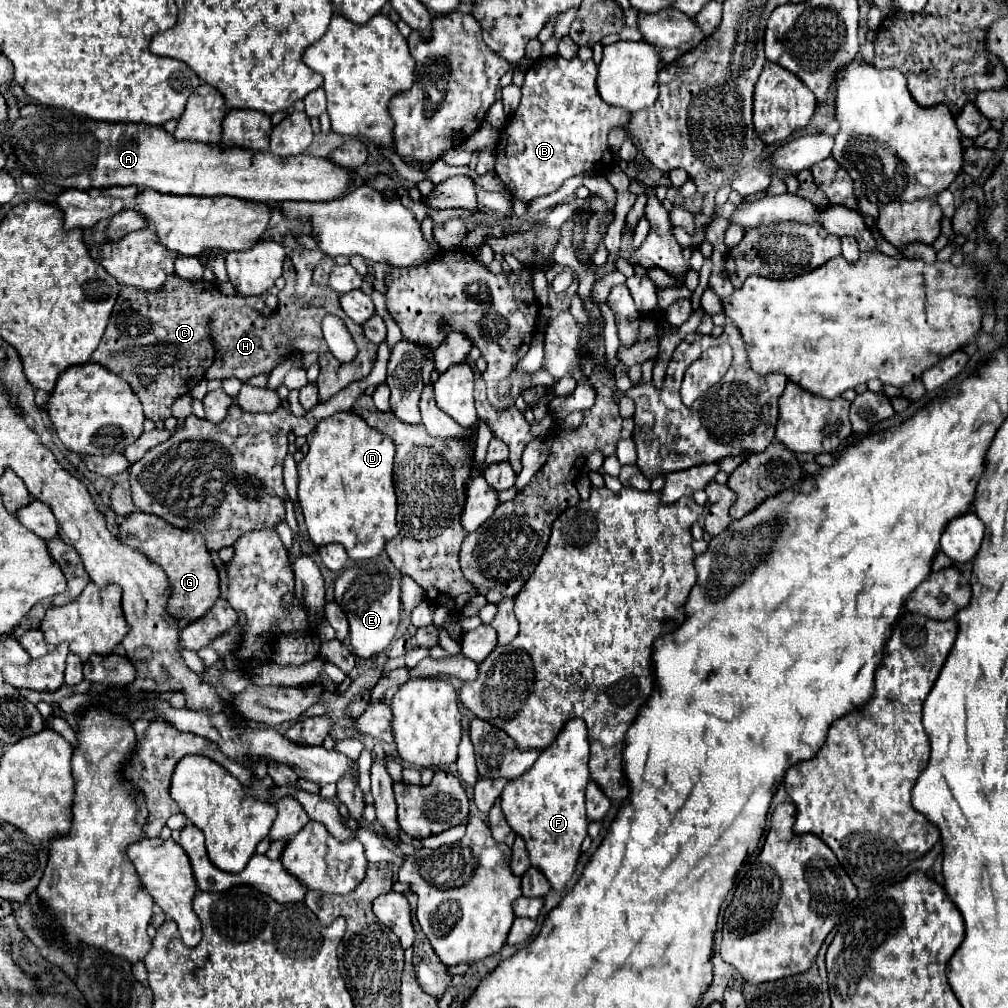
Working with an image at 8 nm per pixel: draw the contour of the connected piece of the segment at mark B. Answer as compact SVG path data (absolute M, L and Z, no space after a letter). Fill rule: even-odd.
M559 55L533 61L529 71L525 73L525 85L521 87L521 103L513 117L507 121L495 149L495 173L515 199L531 201L535 197L555 193L565 179L585 171L602 172L613 161L614 154L607 143L608 134L613 127L627 125L629 111L621 107L609 107L597 95L595 79L597 65L593 61L581 61L579 57L567 61Z

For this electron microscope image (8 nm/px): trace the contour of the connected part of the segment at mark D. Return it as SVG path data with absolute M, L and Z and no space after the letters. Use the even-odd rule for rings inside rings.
M349 411L319 421L307 443L309 451L297 471L299 501L311 541L317 547L341 543L355 561L377 557L385 543L399 535L393 482L395 444Z

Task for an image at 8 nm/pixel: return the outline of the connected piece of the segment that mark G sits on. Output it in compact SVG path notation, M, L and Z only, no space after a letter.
M137 509L125 515L117 529L119 543L141 551L151 563L157 563L165 571L169 579L167 613L171 617L195 621L215 603L215 599L219 597L219 577L213 559L205 547L205 539L201 539L201 535L193 535L191 531L175 531L161 517Z

